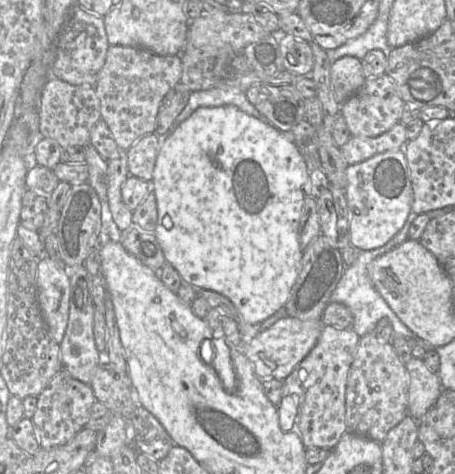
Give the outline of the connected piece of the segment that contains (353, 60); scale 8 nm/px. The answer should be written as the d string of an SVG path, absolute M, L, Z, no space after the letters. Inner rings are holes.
M344 56L331 64L330 78L336 101L343 104L365 82L362 62L357 57Z

